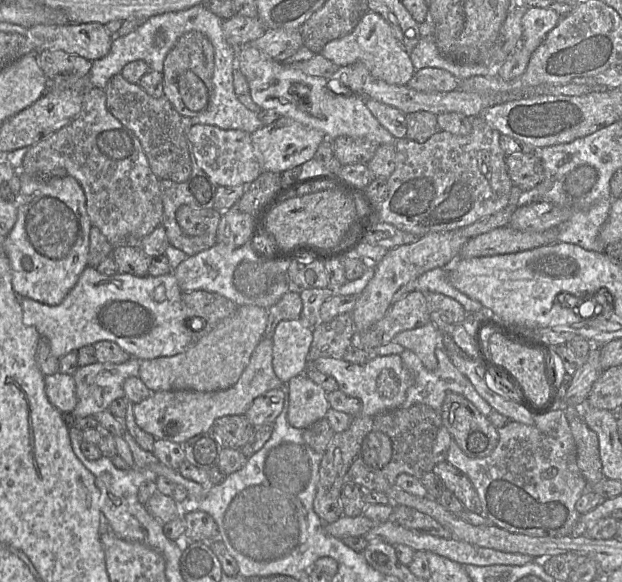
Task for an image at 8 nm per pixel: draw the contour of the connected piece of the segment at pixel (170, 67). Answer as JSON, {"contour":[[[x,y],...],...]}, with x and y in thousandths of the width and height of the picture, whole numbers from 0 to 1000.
{"contour":[[[317,53],[294,58],[270,89],[262,108],[262,167],[293,201],[323,198],[339,180],[342,119],[344,82],[336,67]]]}

